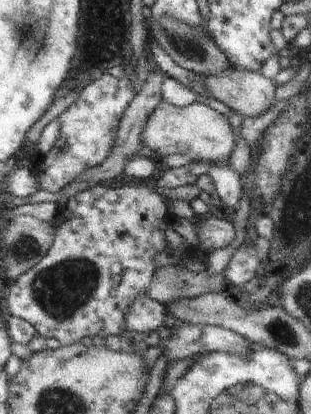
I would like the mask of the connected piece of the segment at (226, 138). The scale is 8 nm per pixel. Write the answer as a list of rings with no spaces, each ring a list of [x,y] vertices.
[[[164,99],[149,113],[141,133],[141,146],[149,147],[154,156],[179,154],[190,160],[229,160],[235,147],[235,137],[227,117],[210,106],[193,102],[185,107],[175,107]]]

